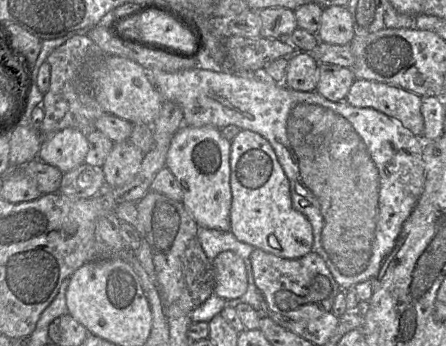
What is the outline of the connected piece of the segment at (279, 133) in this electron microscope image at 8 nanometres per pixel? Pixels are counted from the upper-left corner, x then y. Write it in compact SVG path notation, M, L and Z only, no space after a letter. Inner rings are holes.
M199 65L195 68L175 73L167 73L161 70L147 71L151 76L151 82L159 91L164 101L174 102L182 108L184 125L191 127L211 126L217 129L224 128L228 125L235 125L241 130L249 130L258 133L270 143L275 151L278 162L289 180L293 208L302 213L312 226L312 251L323 258L341 290L349 290L360 282L375 279L378 276L383 261L392 252L397 238L401 233L403 224L411 215L423 191L425 182L423 137L415 136L411 131L406 129L399 120L391 118L375 109L354 107L346 101L332 102L320 95L317 91L295 91L288 88L283 83L260 79L253 74L236 74L231 71L213 71ZM308 190L316 197L318 205L313 205L308 199Z

